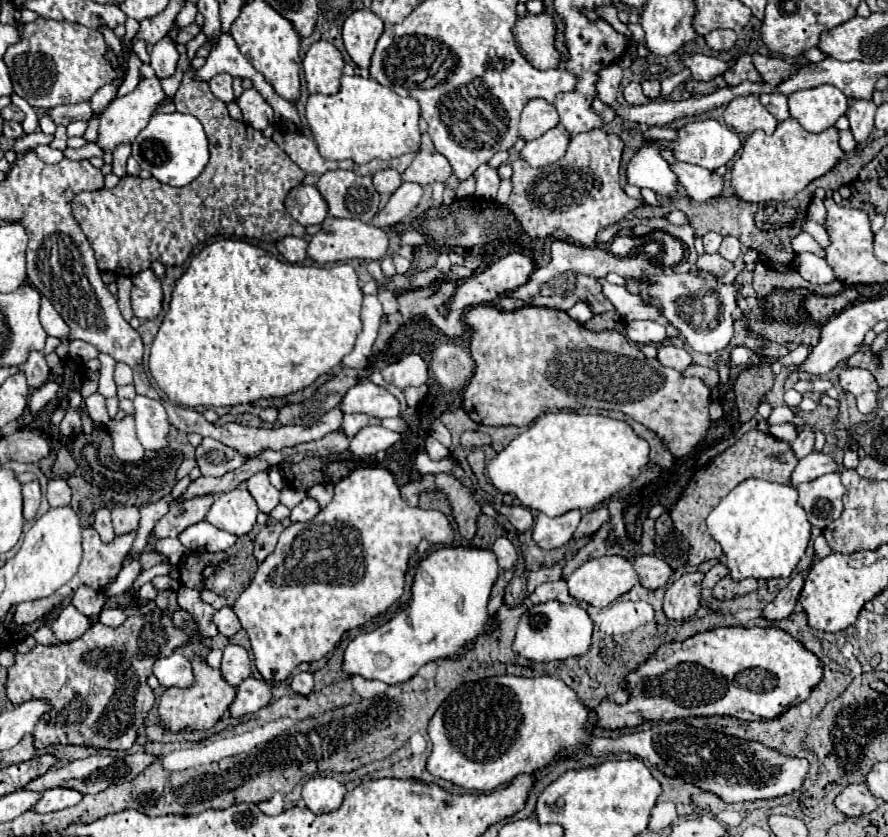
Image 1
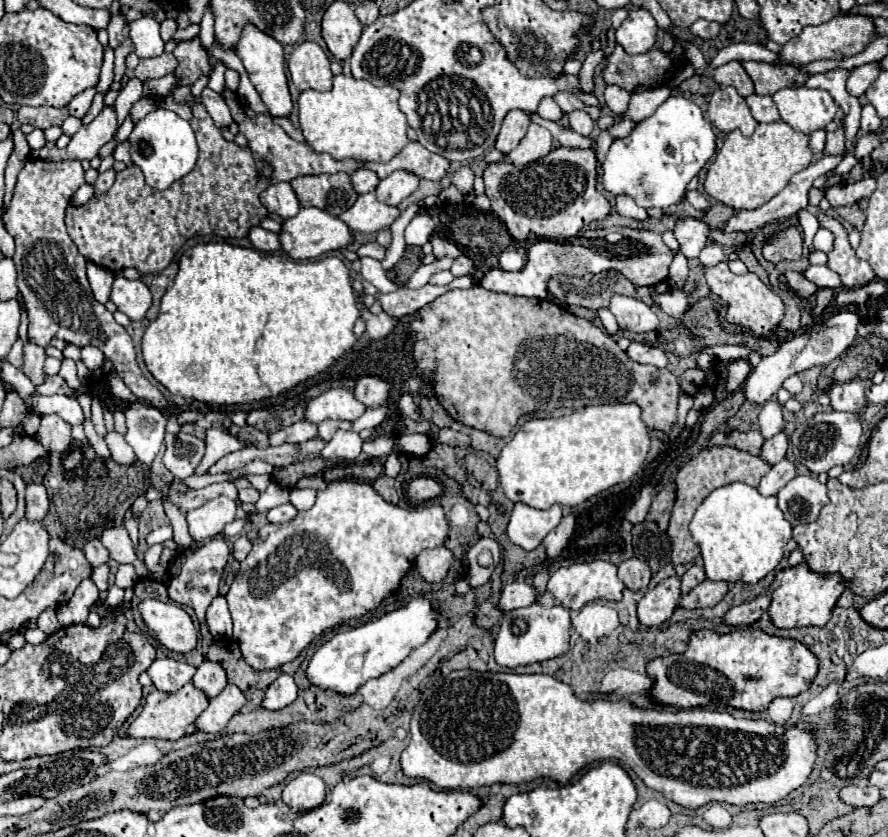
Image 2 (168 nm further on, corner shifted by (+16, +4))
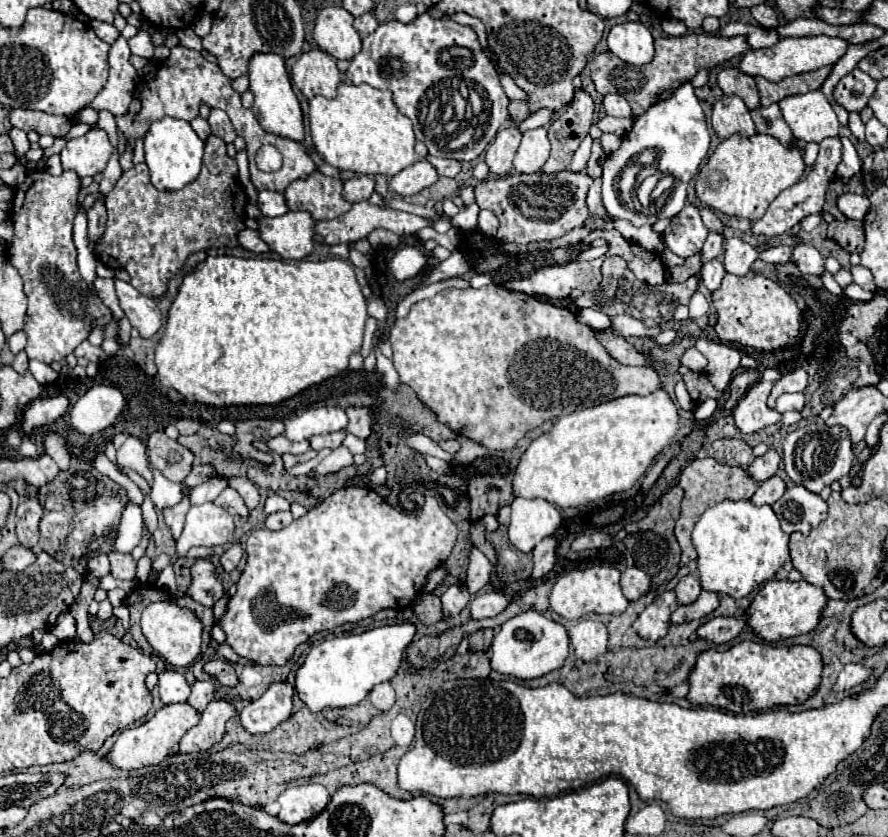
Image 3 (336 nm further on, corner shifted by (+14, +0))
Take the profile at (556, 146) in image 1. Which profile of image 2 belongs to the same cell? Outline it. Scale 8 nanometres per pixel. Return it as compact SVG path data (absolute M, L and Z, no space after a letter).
M530 124L526 136L506 156L506 160L512 164L528 164L544 158L550 150L552 150L552 134L538 124Z

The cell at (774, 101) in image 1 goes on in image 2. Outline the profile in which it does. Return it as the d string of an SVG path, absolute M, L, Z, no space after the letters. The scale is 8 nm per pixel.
M752 94L746 98L748 102L748 108L752 112L752 116L758 120L758 122L778 122L780 120L780 114L778 114L778 108L772 100L772 96L758 96L758 94Z

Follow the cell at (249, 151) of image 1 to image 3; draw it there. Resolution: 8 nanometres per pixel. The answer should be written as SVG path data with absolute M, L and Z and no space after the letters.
M210 134L204 144L204 162L198 178L186 184L178 192L158 192L150 184L148 168L144 162L126 170L122 178L116 182L116 186L110 190L110 194L106 196L106 232L102 234L100 240L90 242L90 248L108 268L124 268L132 278L132 286L138 288L144 296L160 298L166 292L168 280L184 266L190 254L198 250L206 250L210 246L214 248L238 246L238 232L246 228L244 224L246 204L248 204L248 198L238 182L236 160L226 154L224 140Z

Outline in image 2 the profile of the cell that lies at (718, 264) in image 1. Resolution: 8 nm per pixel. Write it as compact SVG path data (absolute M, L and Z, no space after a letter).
M720 262L718 266L704 268L704 274L706 274L706 282L708 282L710 292L726 302L726 306L728 306L726 320L730 324L738 324L738 326L750 330L752 334L766 338L784 318L782 298L772 288L768 288L756 274L748 272L744 276L736 276L736 274L730 272L728 262Z

